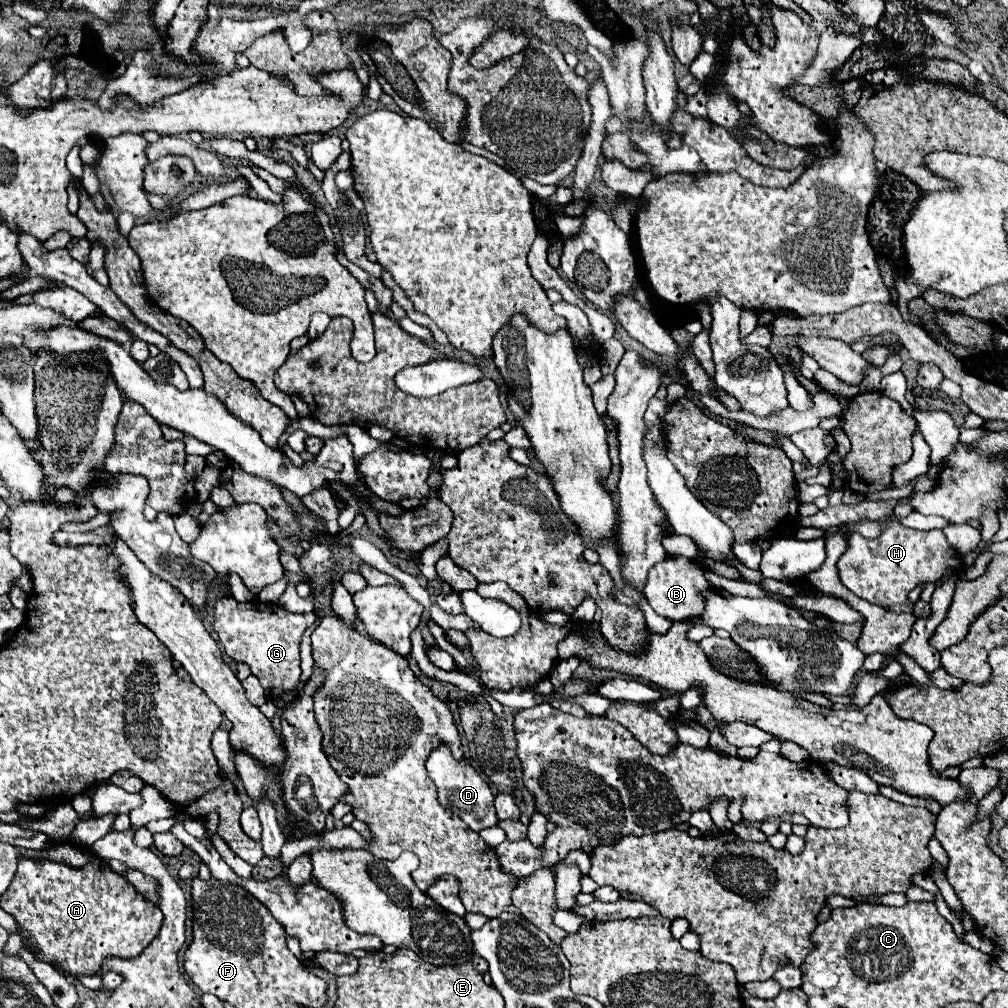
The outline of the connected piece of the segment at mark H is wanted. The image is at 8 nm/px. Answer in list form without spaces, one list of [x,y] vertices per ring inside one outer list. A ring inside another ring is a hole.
[[[899,522],[885,524],[879,538],[865,538],[859,532],[847,534],[847,550],[837,562],[839,578],[855,596],[871,604],[891,608],[907,602],[907,594],[923,582],[939,582],[949,570],[961,570],[963,556],[949,546],[941,530],[911,530]]]

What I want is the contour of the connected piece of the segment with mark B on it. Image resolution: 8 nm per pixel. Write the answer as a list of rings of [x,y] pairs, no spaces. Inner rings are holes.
[[[667,556],[663,562],[655,564],[649,570],[649,580],[645,586],[645,598],[647,598],[649,606],[659,616],[665,616],[673,622],[693,620],[693,618],[701,616],[705,610],[705,602],[699,596],[699,592],[703,588],[709,588],[709,584],[703,576],[703,568],[699,564],[695,564],[693,560],[683,558],[683,556]]]

